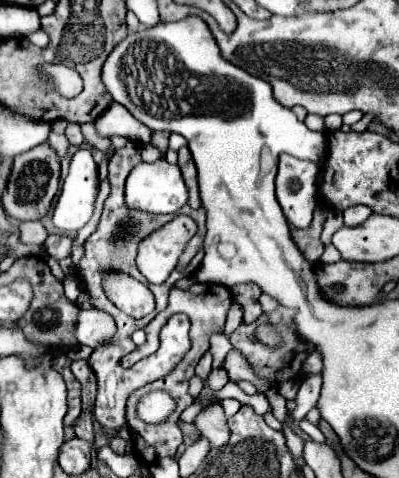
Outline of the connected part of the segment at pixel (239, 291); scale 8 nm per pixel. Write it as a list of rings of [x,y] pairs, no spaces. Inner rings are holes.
[[[239,284],[233,288],[233,298],[243,306],[243,322],[245,324],[251,324],[255,322],[263,310],[261,310],[261,304],[259,304],[259,296],[261,296],[262,291],[257,284]]]

